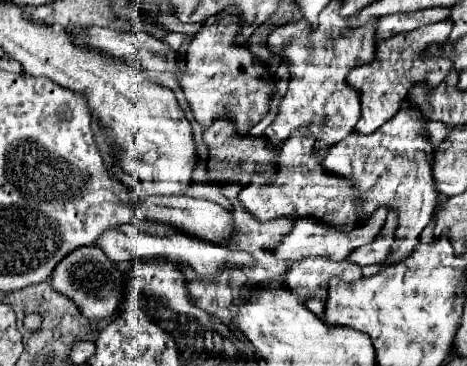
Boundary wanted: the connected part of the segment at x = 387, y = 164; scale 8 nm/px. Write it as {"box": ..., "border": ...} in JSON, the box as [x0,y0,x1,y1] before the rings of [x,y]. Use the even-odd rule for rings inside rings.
{"box":[322,100,438,262],"border":[[[406,100],[398,114],[374,134],[350,132],[346,140],[340,140],[330,148],[322,162],[328,172],[338,172],[354,180],[354,186],[360,190],[362,202],[366,204],[364,218],[368,218],[380,206],[398,210],[396,242],[388,262],[398,262],[402,256],[410,256],[410,252],[414,252],[418,246],[418,236],[430,224],[438,204],[438,190],[432,176],[434,144],[426,136],[426,124],[428,120],[422,116],[422,110]]]}

